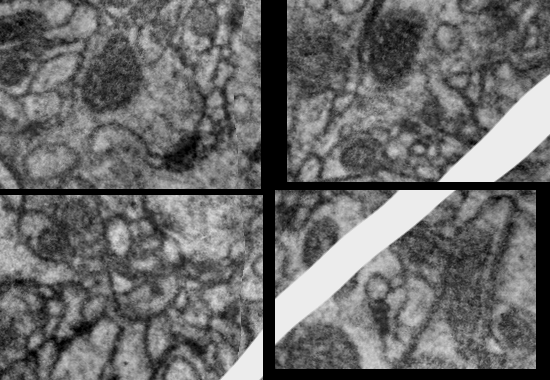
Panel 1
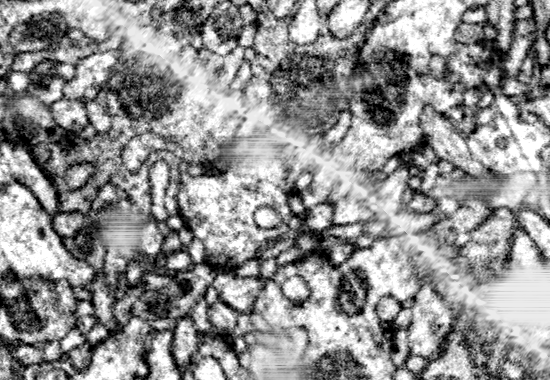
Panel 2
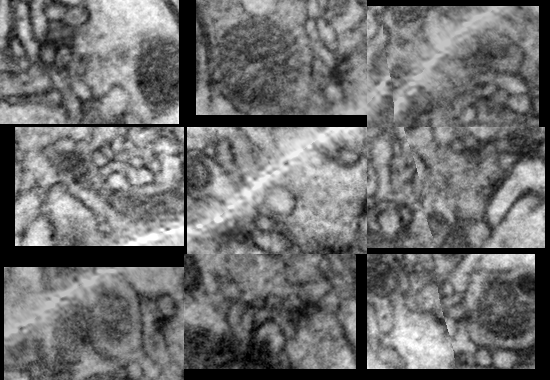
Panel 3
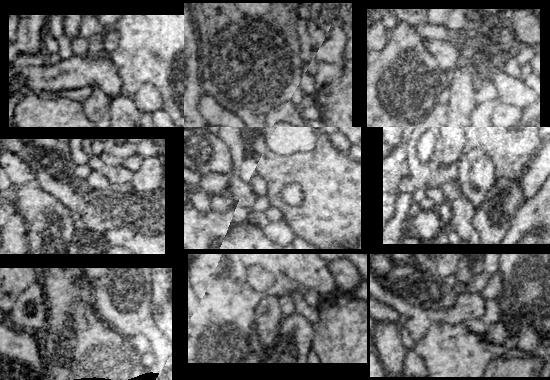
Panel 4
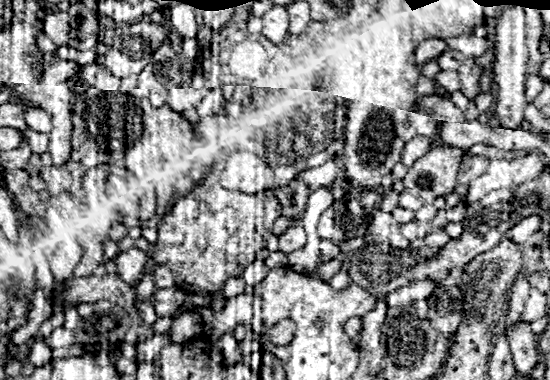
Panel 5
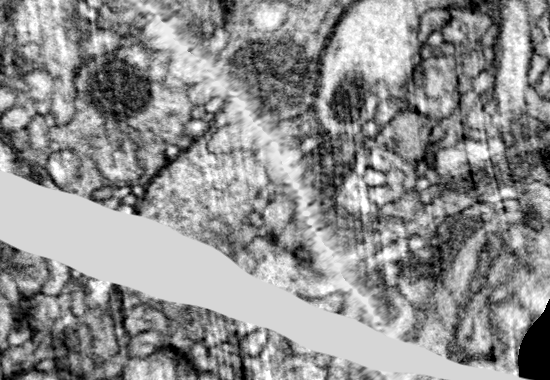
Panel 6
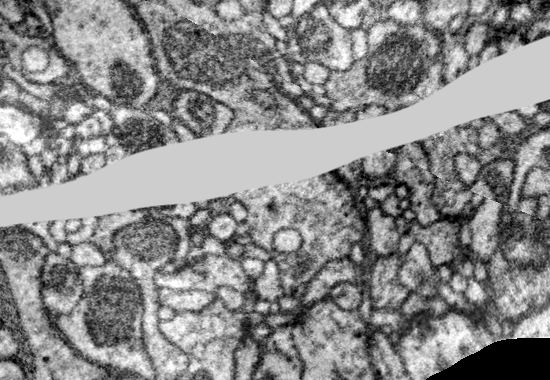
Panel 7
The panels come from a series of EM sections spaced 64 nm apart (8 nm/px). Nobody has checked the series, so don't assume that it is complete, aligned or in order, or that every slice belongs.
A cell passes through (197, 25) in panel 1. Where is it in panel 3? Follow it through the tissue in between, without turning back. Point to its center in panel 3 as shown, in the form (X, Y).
(341, 10)

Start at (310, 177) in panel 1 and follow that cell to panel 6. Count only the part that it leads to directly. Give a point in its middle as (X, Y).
(277, 214)

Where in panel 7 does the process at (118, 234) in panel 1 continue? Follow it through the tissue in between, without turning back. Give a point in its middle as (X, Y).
(382, 235)

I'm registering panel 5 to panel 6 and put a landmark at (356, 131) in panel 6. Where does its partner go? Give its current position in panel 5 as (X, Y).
(383, 174)

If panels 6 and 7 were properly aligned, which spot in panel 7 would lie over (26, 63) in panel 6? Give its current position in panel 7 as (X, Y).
(483, 12)

